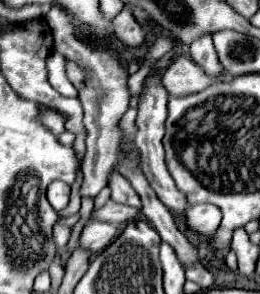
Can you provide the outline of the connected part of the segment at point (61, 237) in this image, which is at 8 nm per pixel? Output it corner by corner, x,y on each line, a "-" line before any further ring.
57,224
55,230
53,230
53,236
55,236
55,242
59,248
63,248
67,242
69,242
69,236
71,236
71,226
63,226
63,224

